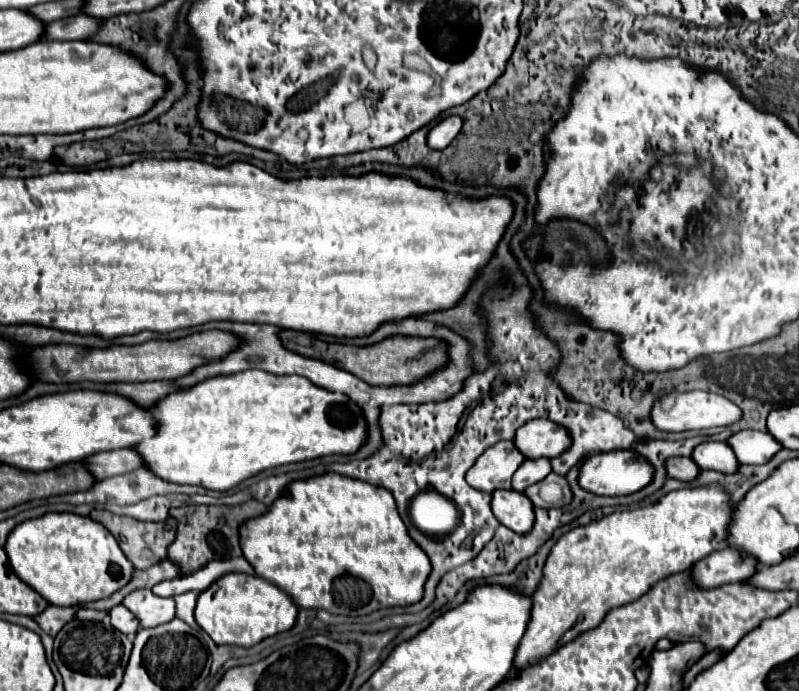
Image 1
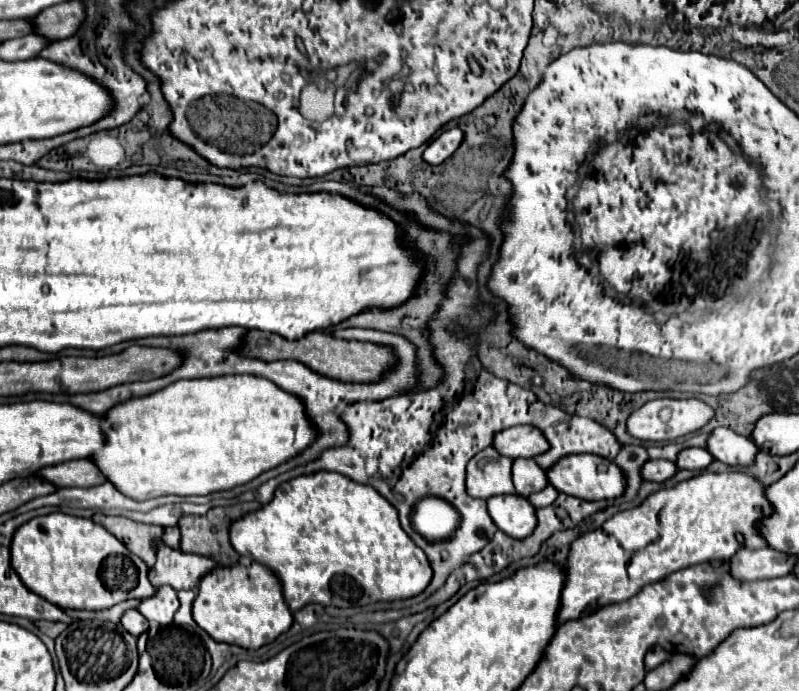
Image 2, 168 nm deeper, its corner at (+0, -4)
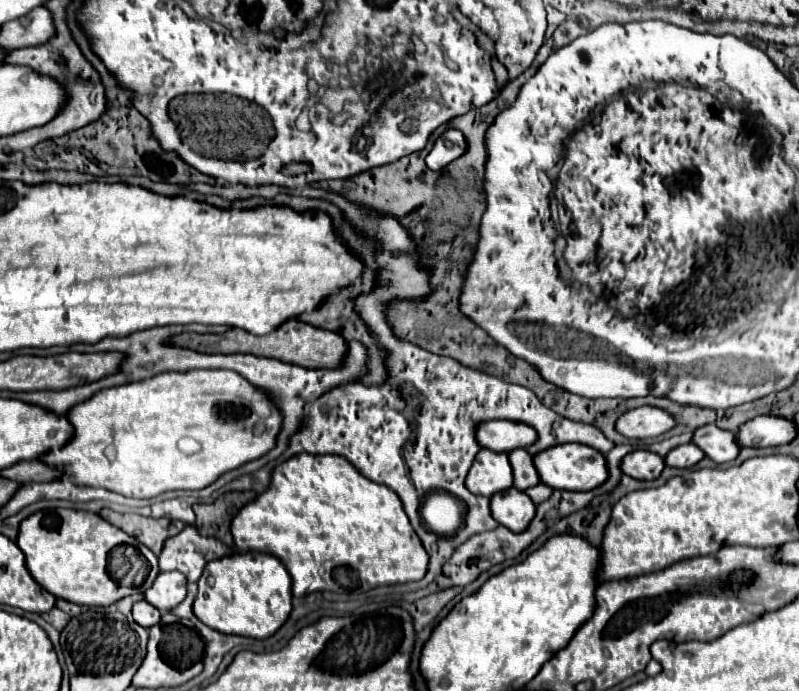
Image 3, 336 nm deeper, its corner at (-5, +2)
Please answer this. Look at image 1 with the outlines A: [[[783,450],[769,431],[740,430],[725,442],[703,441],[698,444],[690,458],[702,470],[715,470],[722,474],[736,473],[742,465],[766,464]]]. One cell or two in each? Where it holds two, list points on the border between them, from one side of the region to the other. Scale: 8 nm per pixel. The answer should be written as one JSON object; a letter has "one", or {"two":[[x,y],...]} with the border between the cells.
{"A":{"two":[[726,440],[726,443],[741,465]]}}

